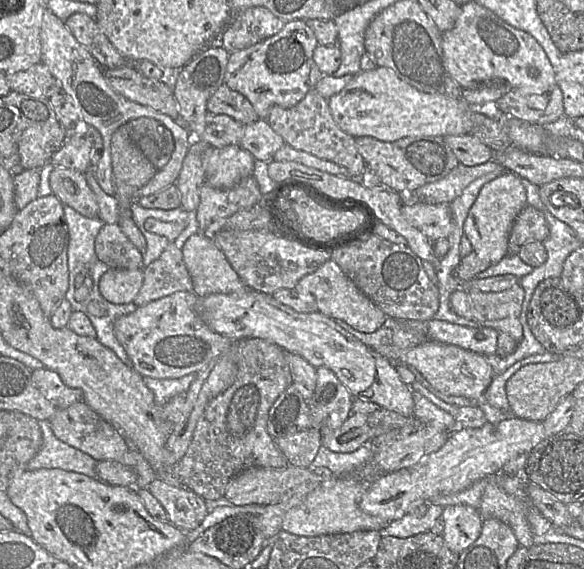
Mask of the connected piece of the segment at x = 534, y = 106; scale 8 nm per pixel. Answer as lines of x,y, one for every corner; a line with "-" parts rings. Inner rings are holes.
557,85
543,94
522,94
510,90
495,103
501,112
541,126
565,116
563,95

